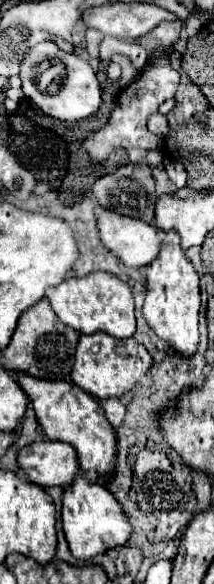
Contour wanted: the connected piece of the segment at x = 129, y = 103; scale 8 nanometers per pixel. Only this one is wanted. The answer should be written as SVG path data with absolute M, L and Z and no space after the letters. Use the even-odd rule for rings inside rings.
M158 56L152 60L152 64L148 64L144 68L144 72L136 78L136 82L132 82L128 88L124 88L120 92L118 104L108 120L108 124L98 130L96 134L88 136L84 142L84 150L90 154L92 160L102 162L106 160L116 148L144 148L144 150L152 150L160 144L160 136L154 136L148 132L146 122L152 114L158 112L158 106L166 100L172 98L176 88L180 82L180 74L176 70L170 68L170 60L166 56Z

